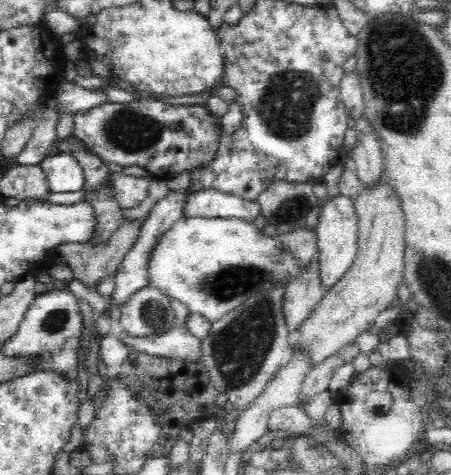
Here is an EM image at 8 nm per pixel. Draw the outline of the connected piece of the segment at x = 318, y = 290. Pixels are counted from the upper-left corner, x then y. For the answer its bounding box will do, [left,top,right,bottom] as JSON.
[282,253,324,334]

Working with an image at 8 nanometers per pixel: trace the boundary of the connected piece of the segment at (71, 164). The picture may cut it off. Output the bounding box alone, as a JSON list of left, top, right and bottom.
[39,151,84,192]

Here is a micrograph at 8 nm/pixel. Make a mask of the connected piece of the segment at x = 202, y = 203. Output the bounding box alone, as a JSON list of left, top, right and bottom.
[185,188,261,223]

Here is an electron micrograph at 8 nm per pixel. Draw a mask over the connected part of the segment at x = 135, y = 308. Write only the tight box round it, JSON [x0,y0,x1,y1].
[117,286,175,338]

